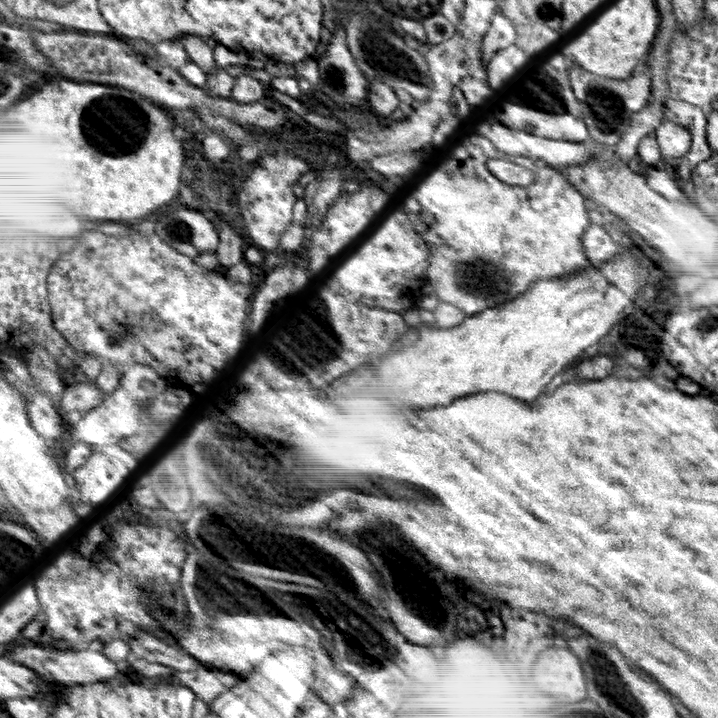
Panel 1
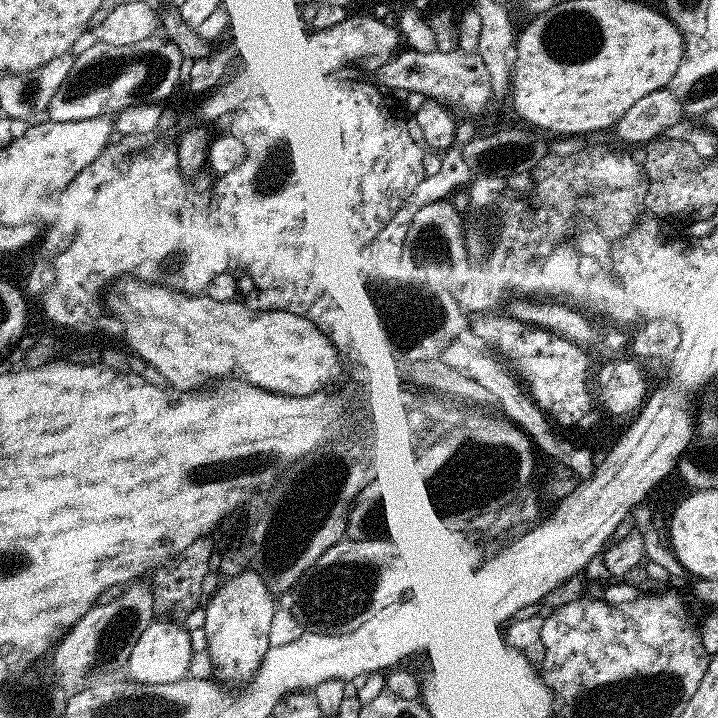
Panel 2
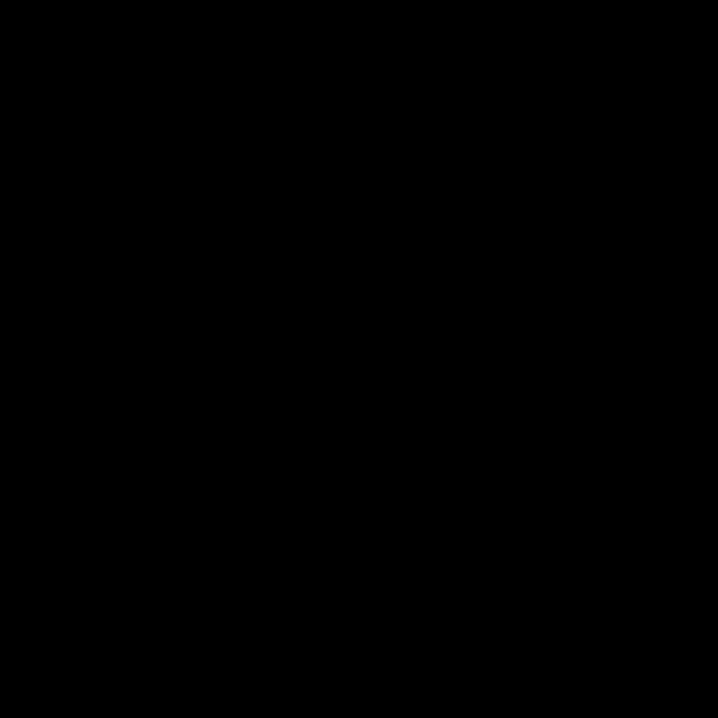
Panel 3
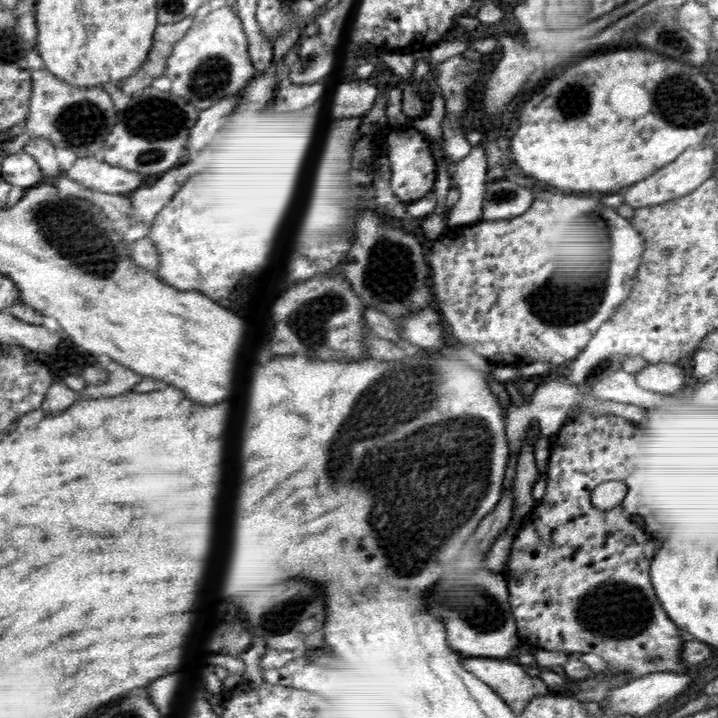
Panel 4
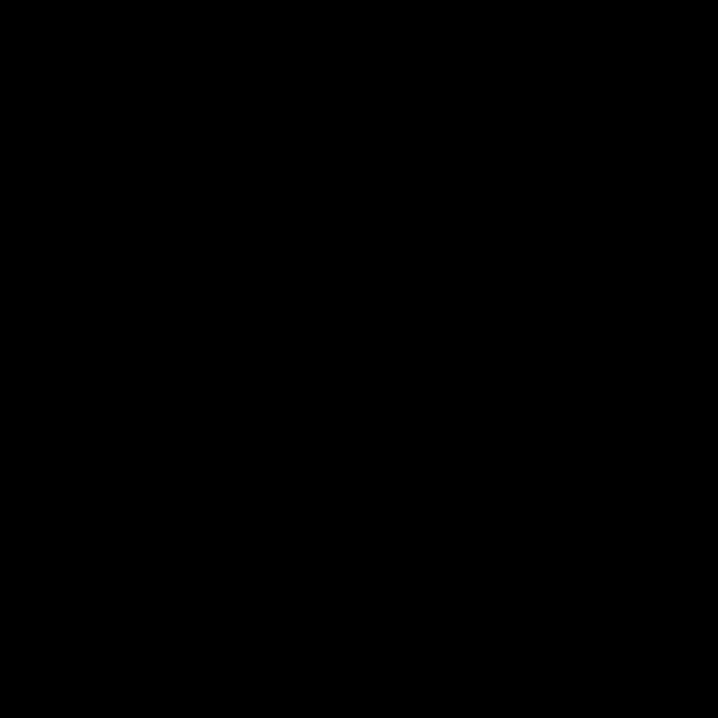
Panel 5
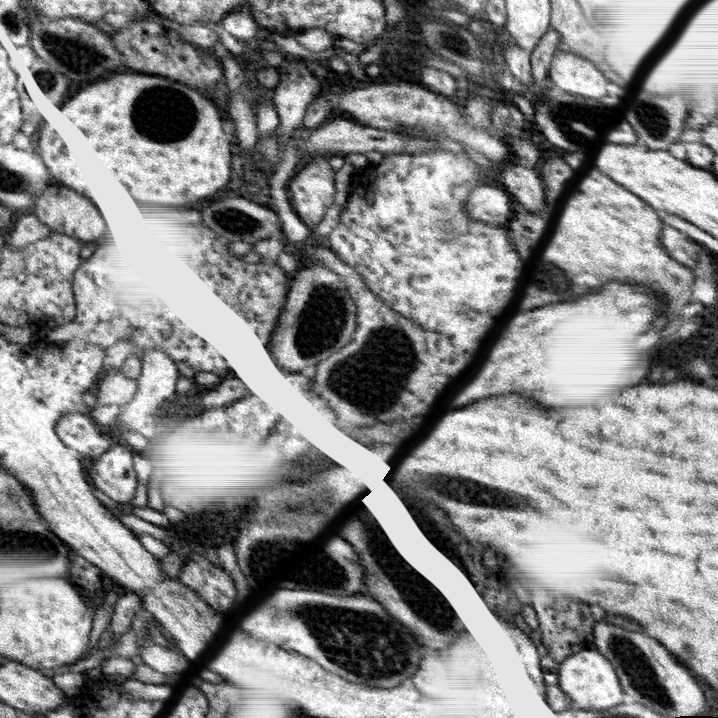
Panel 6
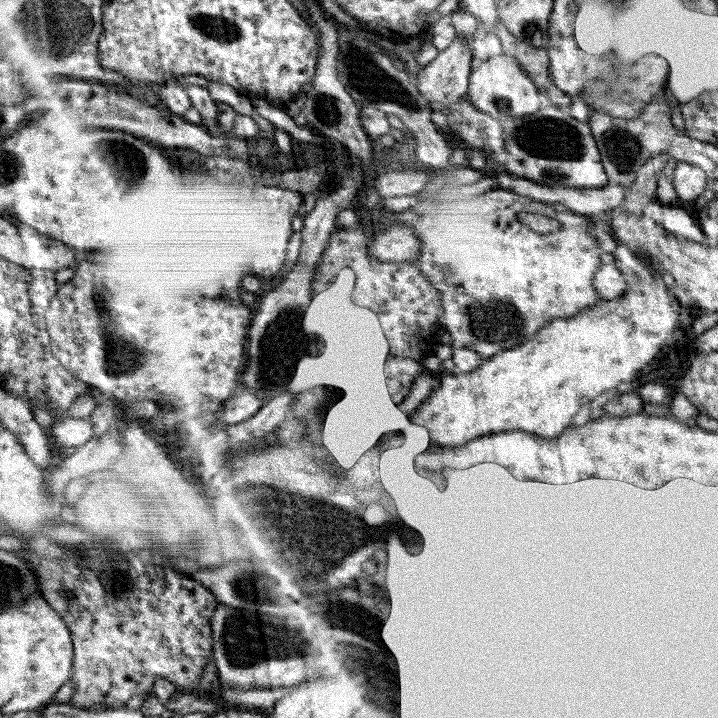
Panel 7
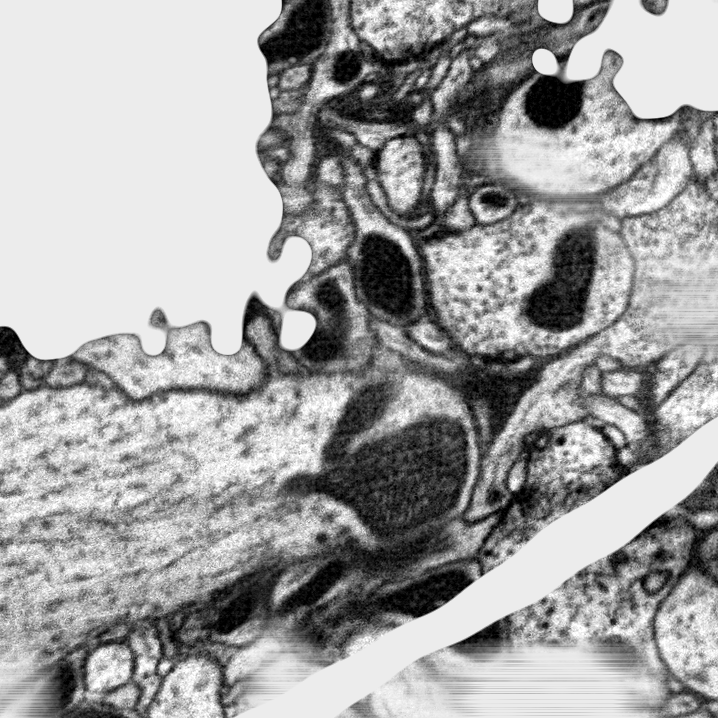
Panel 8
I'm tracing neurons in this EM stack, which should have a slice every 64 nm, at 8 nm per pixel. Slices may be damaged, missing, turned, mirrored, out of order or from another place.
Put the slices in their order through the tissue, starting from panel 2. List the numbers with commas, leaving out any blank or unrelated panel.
2, 6, 1, 7, 8, 4

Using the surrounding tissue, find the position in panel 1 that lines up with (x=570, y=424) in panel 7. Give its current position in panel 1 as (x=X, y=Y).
(x=548, y=384)

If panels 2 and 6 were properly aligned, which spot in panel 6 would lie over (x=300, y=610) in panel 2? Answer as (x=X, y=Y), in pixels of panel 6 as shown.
(x=414, y=660)

